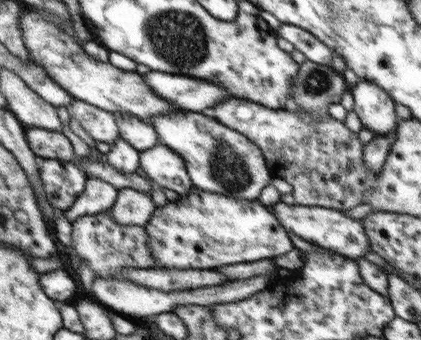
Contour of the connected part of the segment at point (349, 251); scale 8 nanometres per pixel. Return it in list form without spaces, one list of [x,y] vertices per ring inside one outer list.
[[[282,200],[273,203],[269,210],[276,216],[278,223],[286,231],[290,231],[308,243],[328,249],[340,256],[358,259],[370,251],[368,236],[365,234],[361,220],[348,217],[340,210],[320,206],[308,207],[296,203],[288,205]]]

